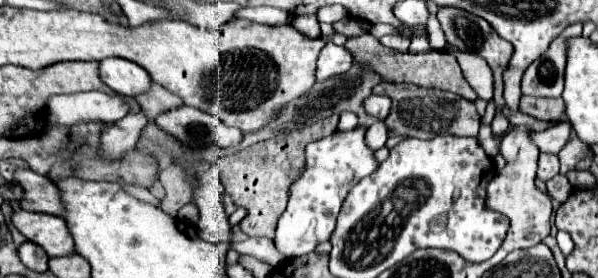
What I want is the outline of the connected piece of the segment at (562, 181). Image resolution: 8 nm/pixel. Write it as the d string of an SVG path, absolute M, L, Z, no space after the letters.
M558 174L556 178L548 180L546 188L548 188L548 194L552 198L556 198L558 202L564 202L570 196L570 192L572 192L572 186L570 186L570 182L568 182L568 178L564 174Z

